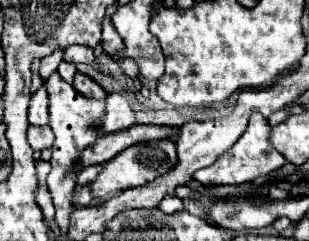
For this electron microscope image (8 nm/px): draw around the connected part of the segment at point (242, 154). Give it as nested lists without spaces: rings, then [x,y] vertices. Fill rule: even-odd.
[[[254,113],[250,117],[248,129],[234,143],[234,147],[230,151],[226,151],[222,157],[218,157],[218,161],[214,165],[194,173],[194,179],[204,183],[204,185],[240,185],[240,183],[250,183],[250,181],[254,181],[260,175],[268,175],[272,171],[278,171],[286,163],[286,159],[284,159],[282,153],[278,153],[272,147],[270,131],[272,131],[272,127],[266,121],[266,117],[262,117],[260,113]]]

